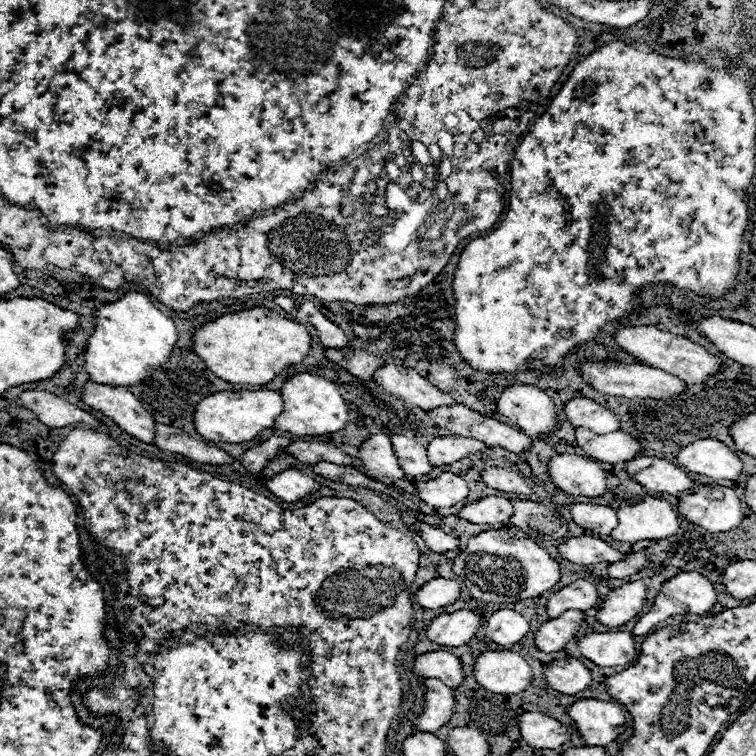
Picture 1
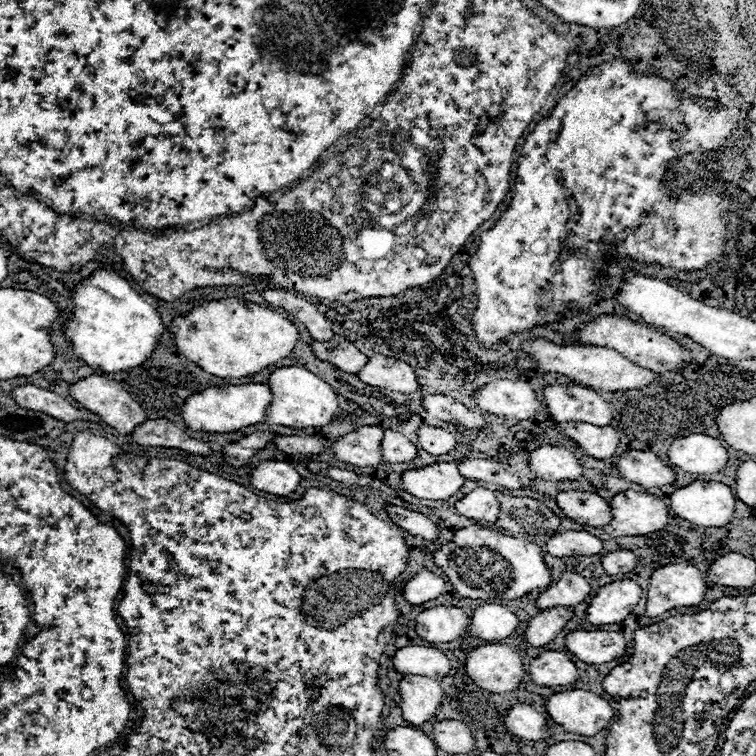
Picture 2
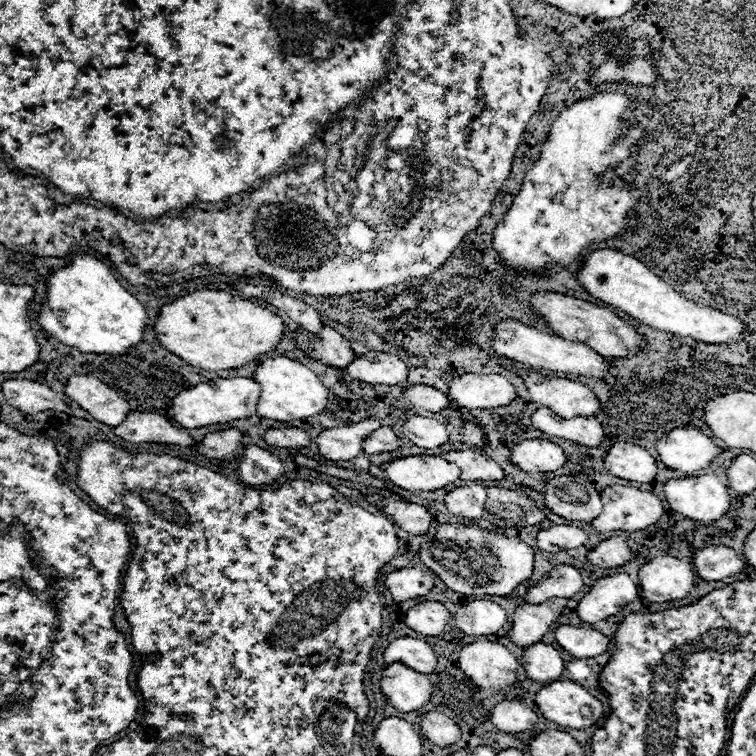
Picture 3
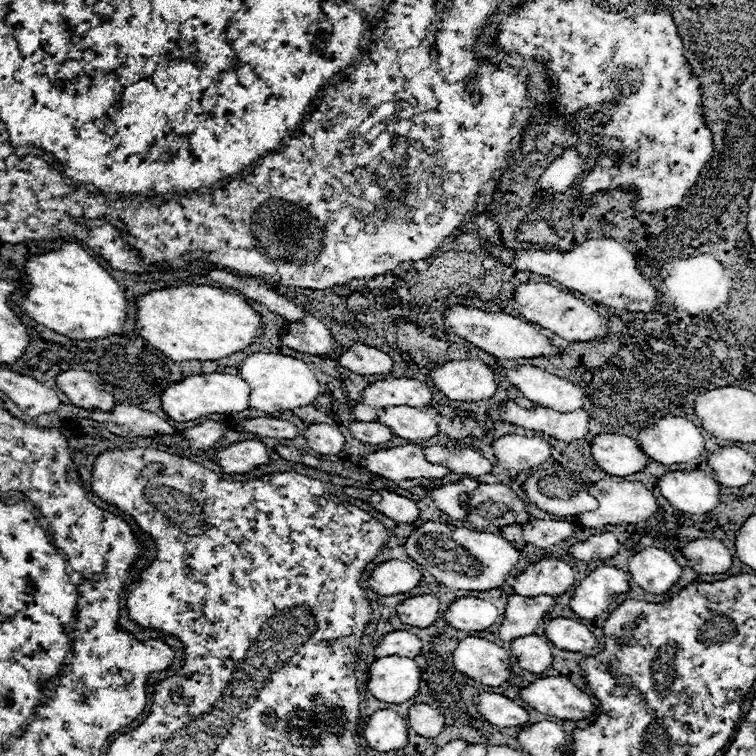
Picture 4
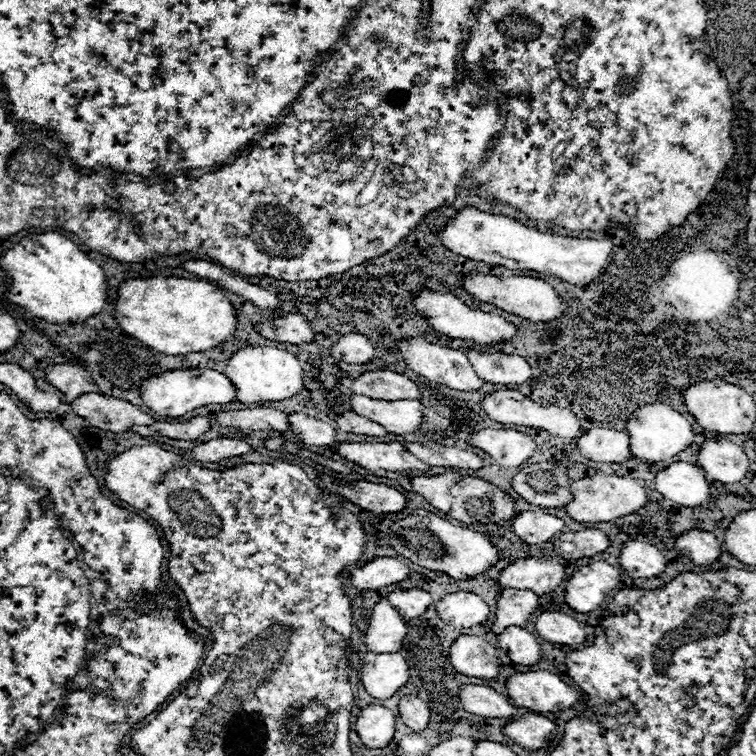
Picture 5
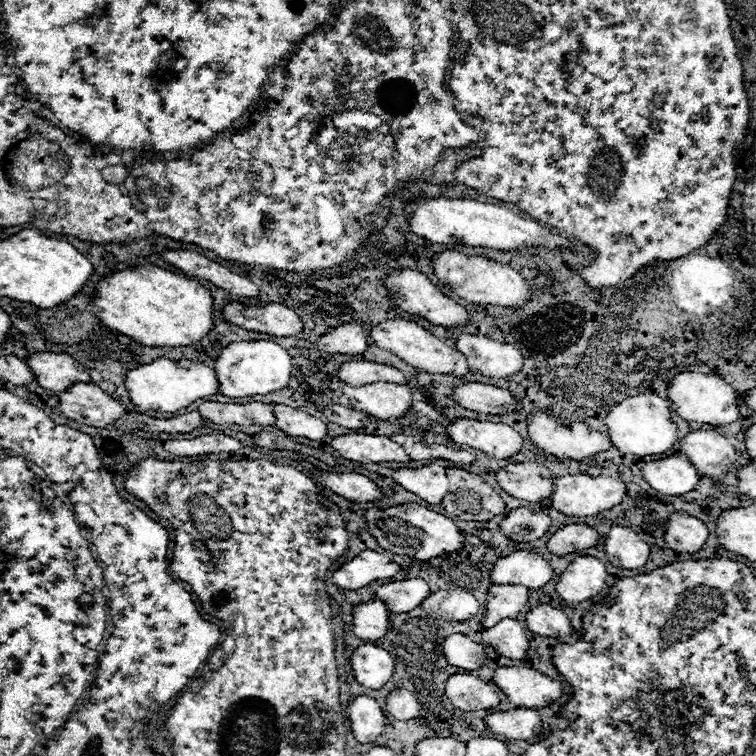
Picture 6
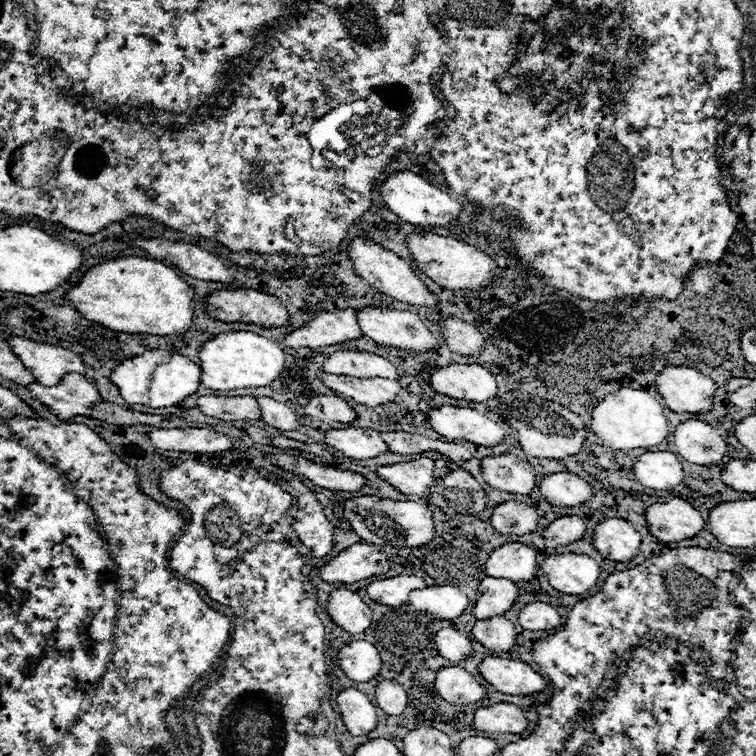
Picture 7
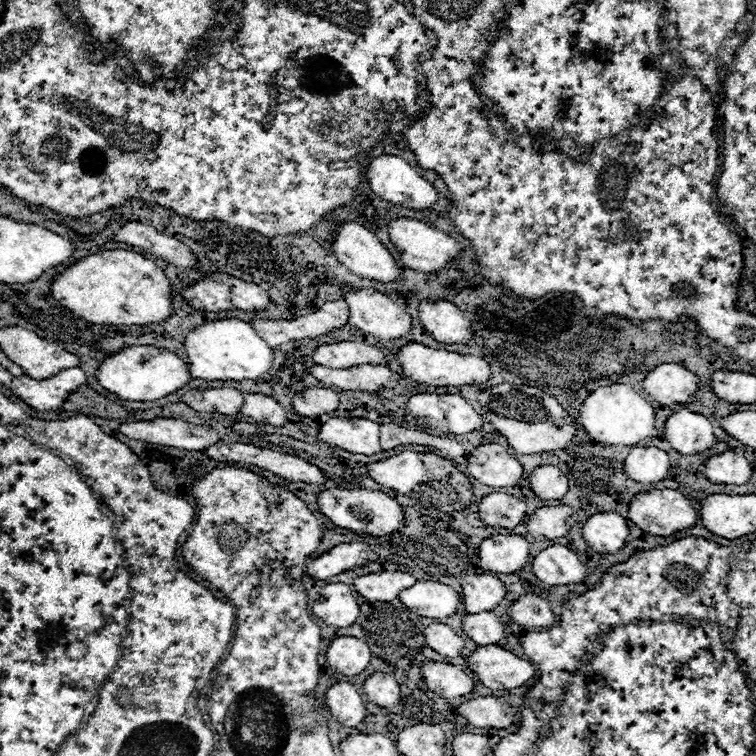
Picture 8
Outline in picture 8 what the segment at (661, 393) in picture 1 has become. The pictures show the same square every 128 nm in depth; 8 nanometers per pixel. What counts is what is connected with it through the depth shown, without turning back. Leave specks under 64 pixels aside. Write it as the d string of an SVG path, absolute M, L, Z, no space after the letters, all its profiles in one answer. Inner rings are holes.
M344 222L342 226L336 228L336 240L334 240L334 254L336 258L350 268L354 274L358 274L360 278L368 278L374 282L382 282L382 284L392 284L402 280L402 270L396 264L396 260L392 258L392 254L386 250L384 244L380 244L378 236L372 234L370 230L366 230L364 226L356 224L356 222Z

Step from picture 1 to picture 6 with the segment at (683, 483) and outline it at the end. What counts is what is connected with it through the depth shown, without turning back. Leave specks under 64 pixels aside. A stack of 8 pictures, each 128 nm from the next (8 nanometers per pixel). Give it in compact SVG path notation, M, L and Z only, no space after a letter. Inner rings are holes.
M548 412L532 416L528 424L528 436L540 450L558 458L582 460L614 448L608 434L592 430L582 422L562 422L548 418L546 414Z

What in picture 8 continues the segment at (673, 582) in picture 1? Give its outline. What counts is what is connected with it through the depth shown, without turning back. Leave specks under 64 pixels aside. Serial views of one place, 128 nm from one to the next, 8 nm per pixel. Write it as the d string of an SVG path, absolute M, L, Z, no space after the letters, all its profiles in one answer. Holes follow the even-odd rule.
M598 512L586 520L582 536L596 552L614 554L626 546L630 528L622 516L614 512Z

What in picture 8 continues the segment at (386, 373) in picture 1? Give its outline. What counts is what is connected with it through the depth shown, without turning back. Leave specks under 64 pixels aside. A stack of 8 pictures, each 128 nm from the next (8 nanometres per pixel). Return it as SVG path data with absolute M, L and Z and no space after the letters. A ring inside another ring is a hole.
M344 300L328 302L320 310L300 316L296 320L254 320L252 326L268 342L268 346L276 348L286 342L320 338L348 324L348 306Z

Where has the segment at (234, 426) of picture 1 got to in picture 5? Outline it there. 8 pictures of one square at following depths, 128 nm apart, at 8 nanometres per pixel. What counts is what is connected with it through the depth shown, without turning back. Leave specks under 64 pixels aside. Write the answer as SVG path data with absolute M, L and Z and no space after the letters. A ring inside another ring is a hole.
M172 370L168 374L148 378L142 382L142 398L160 416L184 416L200 406L208 404L228 404L236 400L236 386L228 376L216 370Z

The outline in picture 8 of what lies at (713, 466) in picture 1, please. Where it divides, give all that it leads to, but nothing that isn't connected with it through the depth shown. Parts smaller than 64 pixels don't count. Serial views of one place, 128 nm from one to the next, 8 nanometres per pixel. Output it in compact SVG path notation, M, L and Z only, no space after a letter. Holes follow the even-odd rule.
M628 384L600 386L592 396L588 396L580 408L578 422L584 430L602 444L614 446L636 446L656 436L656 412L654 408Z

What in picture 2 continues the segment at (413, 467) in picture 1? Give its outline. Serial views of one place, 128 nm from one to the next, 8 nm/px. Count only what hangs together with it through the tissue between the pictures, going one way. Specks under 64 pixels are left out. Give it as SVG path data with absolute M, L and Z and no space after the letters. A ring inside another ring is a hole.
M384 430L382 450L384 450L384 460L392 464L412 462L414 458L418 458L418 448L404 434L392 430Z

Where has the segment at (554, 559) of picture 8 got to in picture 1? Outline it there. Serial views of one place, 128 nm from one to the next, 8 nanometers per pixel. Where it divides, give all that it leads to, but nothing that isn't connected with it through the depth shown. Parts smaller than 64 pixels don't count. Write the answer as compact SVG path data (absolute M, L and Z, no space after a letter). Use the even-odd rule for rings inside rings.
M636 580L628 582L616 590L612 590L602 606L598 608L598 622L604 626L624 626L628 620L632 620L638 612L642 612L648 598L646 586Z

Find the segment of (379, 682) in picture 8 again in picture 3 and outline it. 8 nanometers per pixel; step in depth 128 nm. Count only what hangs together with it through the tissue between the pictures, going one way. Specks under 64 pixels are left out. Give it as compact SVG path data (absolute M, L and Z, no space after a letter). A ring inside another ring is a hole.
M428 712L422 718L422 734L436 746L452 746L460 740L460 726L442 712Z

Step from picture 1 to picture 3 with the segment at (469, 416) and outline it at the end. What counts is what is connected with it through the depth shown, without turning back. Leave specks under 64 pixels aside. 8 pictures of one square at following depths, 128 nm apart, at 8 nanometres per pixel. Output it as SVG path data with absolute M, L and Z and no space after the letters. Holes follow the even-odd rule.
M410 386L406 392L404 392L406 400L412 402L416 408L424 408L424 410L430 410L430 412L442 412L444 408L448 408L450 400L448 396L444 396L440 390L432 388L432 386Z

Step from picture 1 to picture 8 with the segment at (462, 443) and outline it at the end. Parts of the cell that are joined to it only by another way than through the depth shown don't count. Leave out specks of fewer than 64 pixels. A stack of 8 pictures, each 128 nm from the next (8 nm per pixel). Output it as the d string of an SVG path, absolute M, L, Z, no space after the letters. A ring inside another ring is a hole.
M312 366L314 378L324 382L328 388L342 388L342 390L354 390L354 392L376 392L384 388L392 372L384 366L356 366L348 370L332 370L326 366Z

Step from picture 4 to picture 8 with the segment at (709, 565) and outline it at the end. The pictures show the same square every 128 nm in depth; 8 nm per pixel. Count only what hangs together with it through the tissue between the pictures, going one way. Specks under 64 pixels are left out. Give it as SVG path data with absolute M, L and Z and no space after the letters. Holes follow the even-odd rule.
M650 490L636 494L628 518L644 532L668 538L680 530L692 528L698 520L698 512L692 508L690 500L676 490Z

